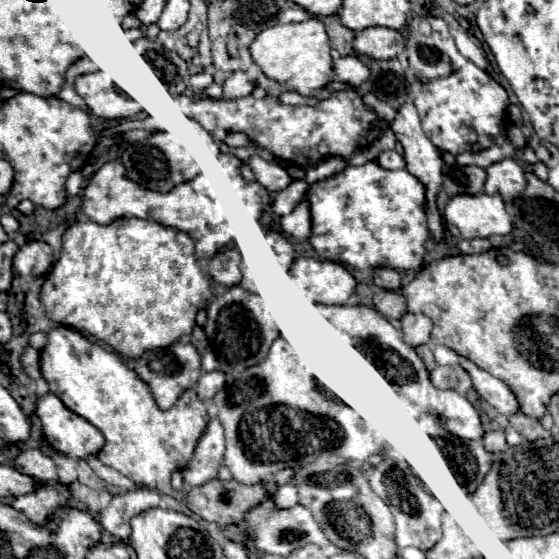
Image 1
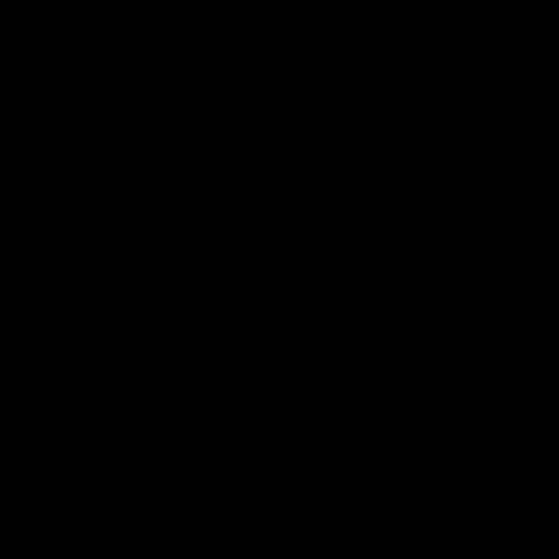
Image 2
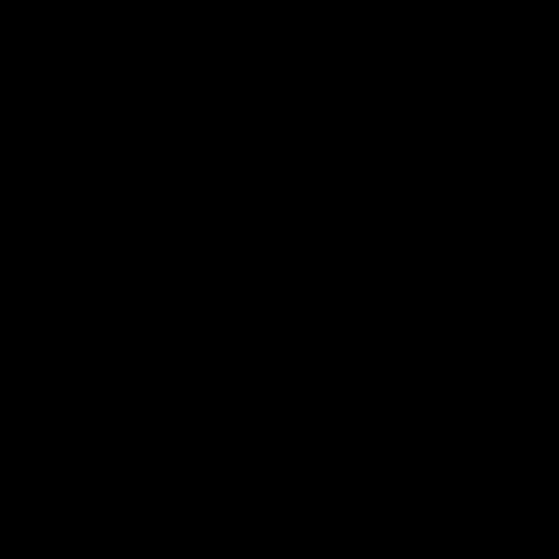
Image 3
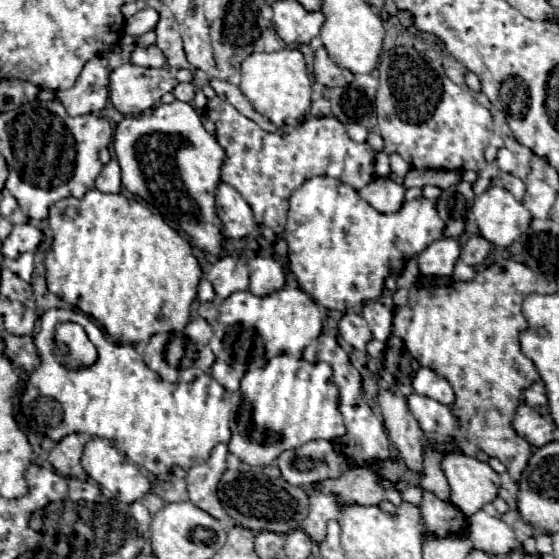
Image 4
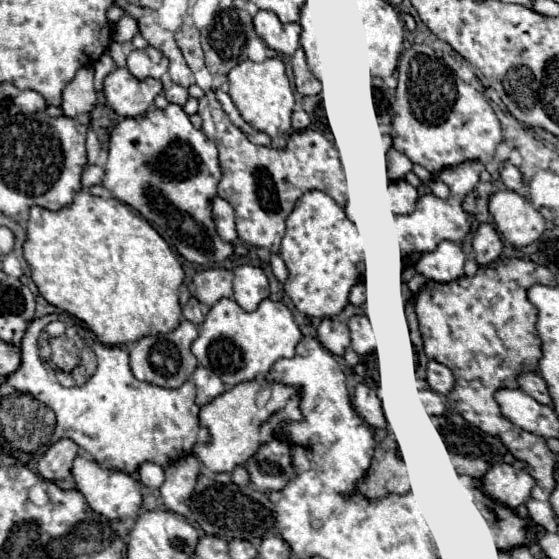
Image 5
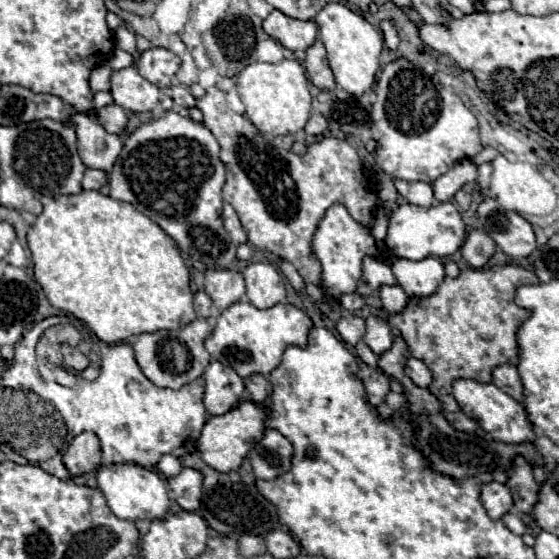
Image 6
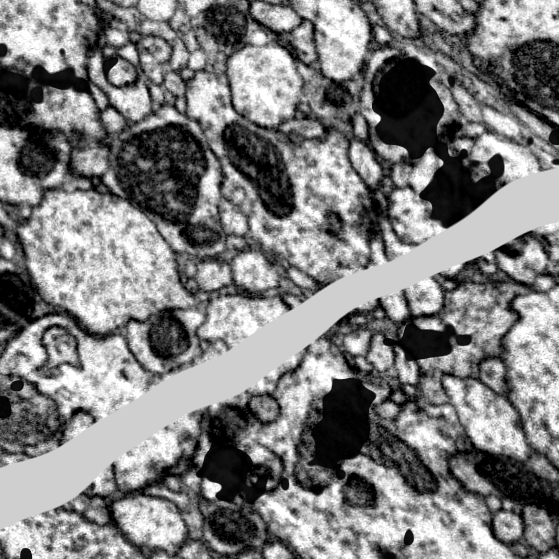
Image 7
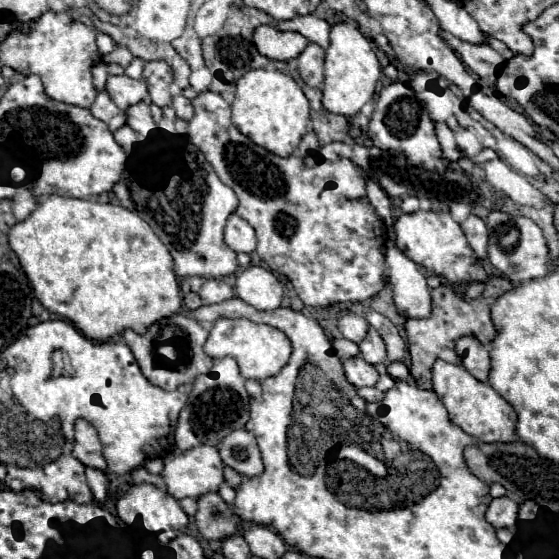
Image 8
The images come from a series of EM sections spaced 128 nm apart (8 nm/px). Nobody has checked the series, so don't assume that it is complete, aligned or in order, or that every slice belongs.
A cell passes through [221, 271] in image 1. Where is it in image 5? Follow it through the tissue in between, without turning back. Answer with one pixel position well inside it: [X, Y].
[212, 286]

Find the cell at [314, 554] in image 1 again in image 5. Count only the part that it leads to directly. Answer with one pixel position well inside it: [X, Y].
[274, 551]

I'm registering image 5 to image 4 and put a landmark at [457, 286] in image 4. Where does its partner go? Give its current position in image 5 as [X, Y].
[467, 283]

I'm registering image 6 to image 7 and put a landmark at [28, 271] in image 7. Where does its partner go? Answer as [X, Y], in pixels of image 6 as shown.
[29, 274]

